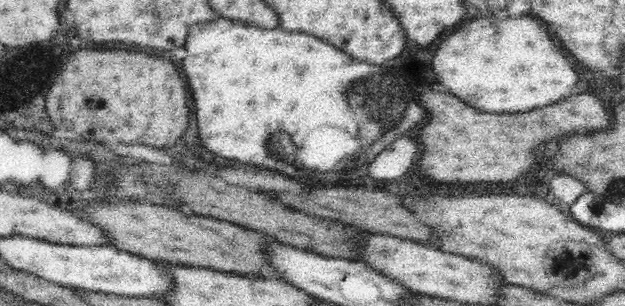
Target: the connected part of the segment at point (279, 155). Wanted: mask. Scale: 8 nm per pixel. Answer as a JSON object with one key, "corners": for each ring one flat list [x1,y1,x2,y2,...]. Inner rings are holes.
{"corners":[[223,17,193,24,191,32,187,34,185,48,187,56,183,58,181,68,193,92,195,118,199,122,199,136,203,146,223,158,277,168,277,172,281,172,281,164,283,168,285,164,289,166,287,172,295,168,293,154,301,148,297,148,289,136,307,136,311,130,323,124,341,124,337,118,345,118,347,112,353,116,343,96,349,82,373,74,379,68,375,64,351,60,351,56,339,52,335,46,325,44,309,34,285,32,281,28,259,28],[279,126,281,132,287,132,287,136,273,134,279,130]]}

